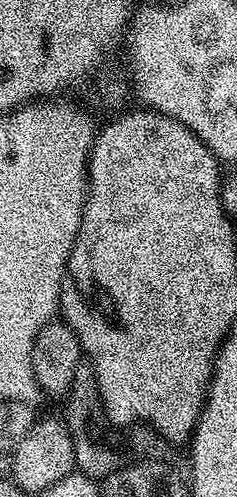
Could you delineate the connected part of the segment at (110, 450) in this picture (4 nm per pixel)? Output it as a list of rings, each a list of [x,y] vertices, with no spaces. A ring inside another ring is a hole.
[[[89,360],[79,361],[76,375],[72,375],[70,391],[64,398],[66,414],[64,420],[72,435],[72,451],[77,472],[91,479],[105,479],[116,471],[133,465],[135,461],[143,460],[150,449],[150,444],[156,441],[156,434],[148,425],[135,423],[133,425],[111,425],[106,418],[102,400],[98,394],[98,384],[94,367]]]

